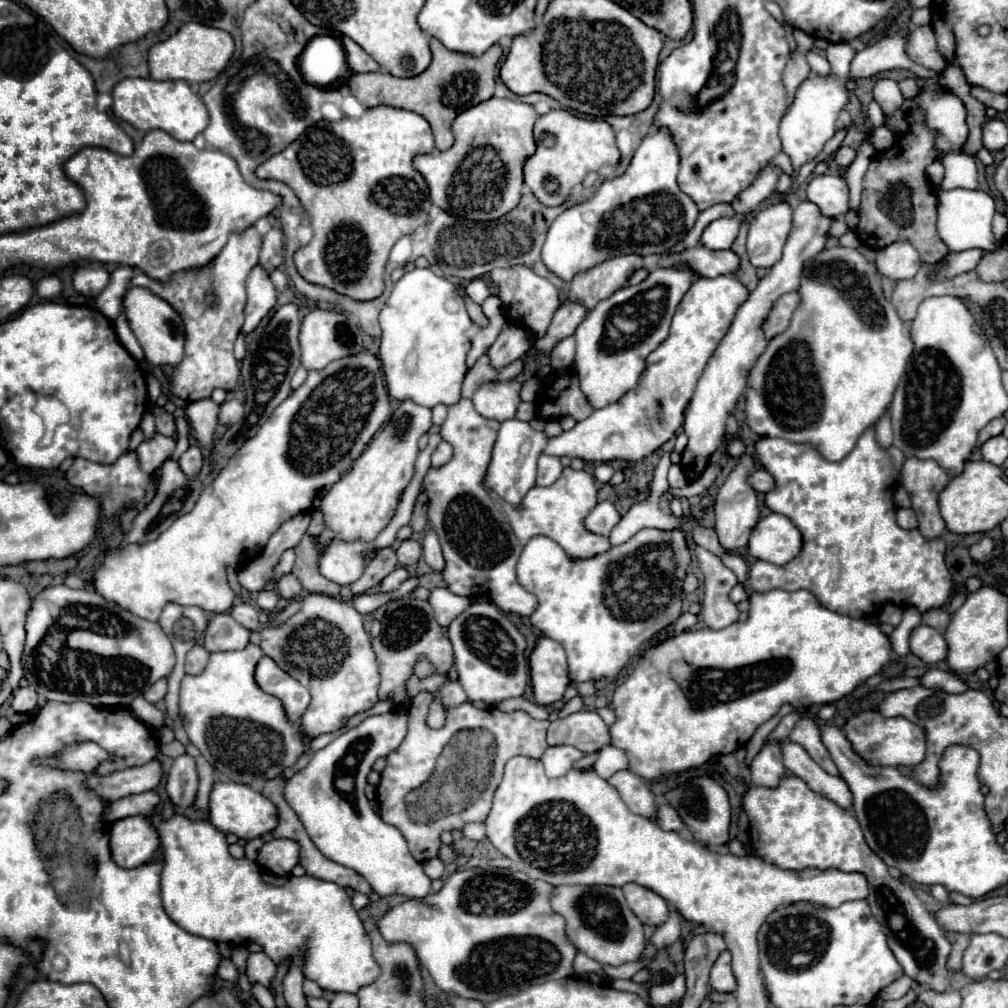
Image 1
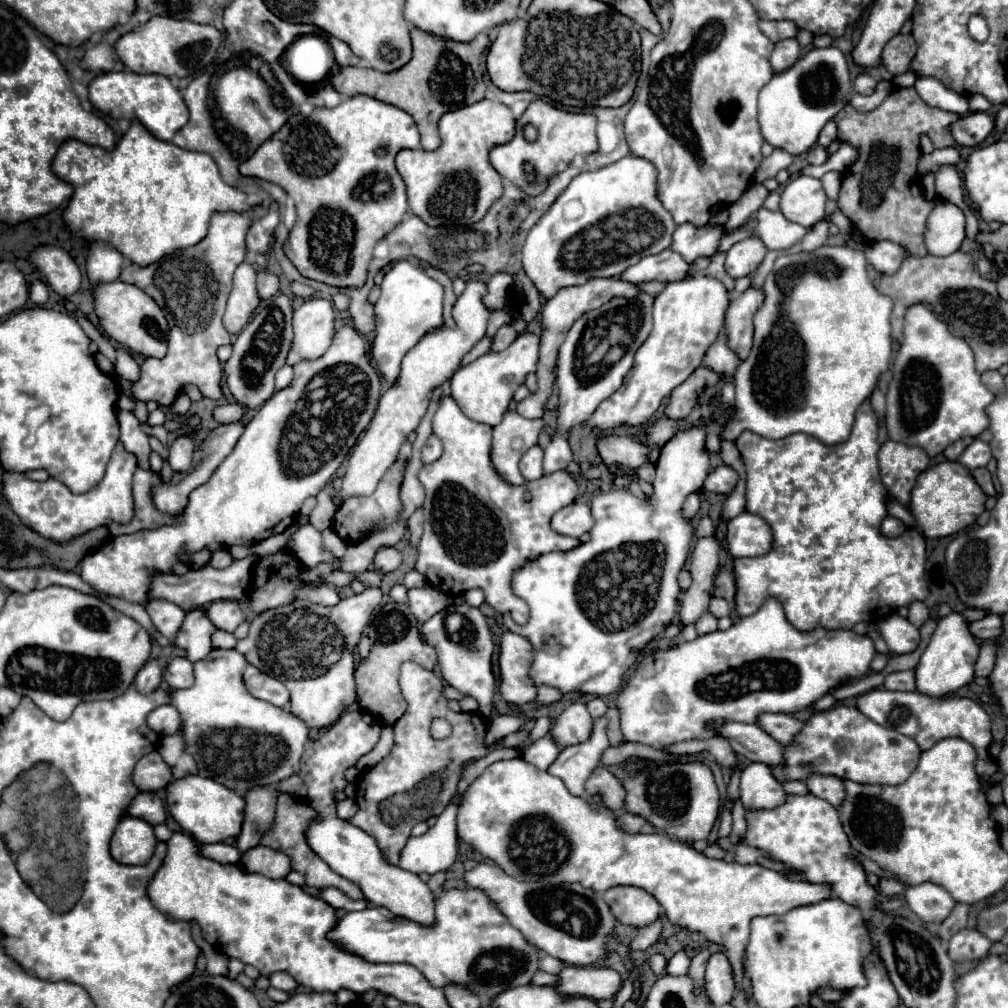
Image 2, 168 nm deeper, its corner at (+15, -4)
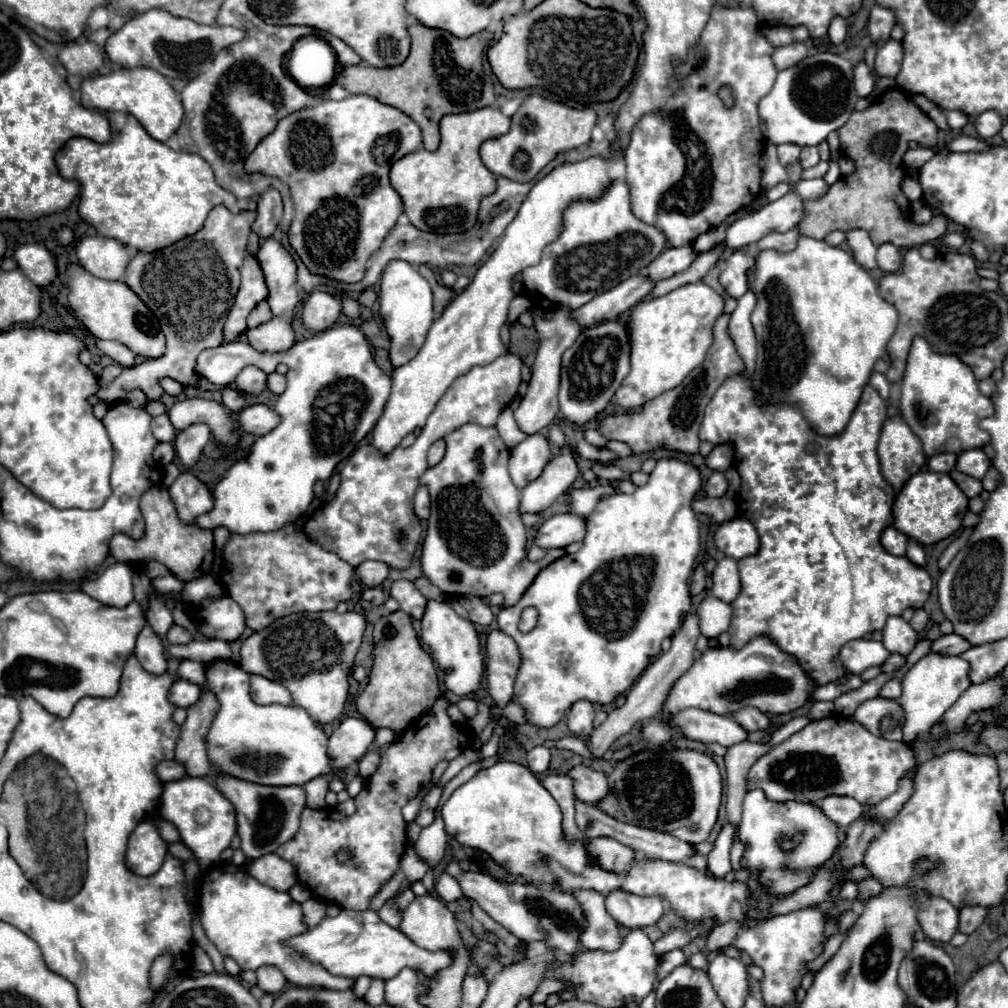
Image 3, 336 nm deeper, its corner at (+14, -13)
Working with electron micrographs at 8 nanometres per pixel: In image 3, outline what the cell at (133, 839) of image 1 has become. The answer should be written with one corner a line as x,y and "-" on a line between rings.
145,820
129,836
125,864
137,876
151,876
161,868
165,854
167,842
161,840
153,822

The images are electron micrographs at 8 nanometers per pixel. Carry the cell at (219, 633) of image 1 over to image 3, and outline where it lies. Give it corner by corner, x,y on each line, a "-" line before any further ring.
173,626
173,628
167,632
167,640
169,640
171,644
189,644
189,642
193,642
191,634
189,634
183,626

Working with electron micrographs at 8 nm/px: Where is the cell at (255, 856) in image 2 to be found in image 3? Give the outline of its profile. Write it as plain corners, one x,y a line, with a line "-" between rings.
265,854
247,866
247,872
273,890
289,890
297,882
293,866
277,854

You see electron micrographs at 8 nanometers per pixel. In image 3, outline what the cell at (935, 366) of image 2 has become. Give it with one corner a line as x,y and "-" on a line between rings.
921,336
913,338
907,368
905,390
901,384
899,414
915,436
923,442
925,456
941,452
961,454
971,448
983,448
989,442
989,434
979,428
979,420
993,414
993,404
979,392
973,370
953,354
935,352

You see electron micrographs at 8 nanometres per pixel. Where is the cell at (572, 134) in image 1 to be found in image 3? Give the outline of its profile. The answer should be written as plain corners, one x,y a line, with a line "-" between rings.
529,96
511,118
511,130
505,136
483,142
481,160
495,176
515,182
531,182
559,152
589,144
595,122
597,114
591,108
575,110
541,96

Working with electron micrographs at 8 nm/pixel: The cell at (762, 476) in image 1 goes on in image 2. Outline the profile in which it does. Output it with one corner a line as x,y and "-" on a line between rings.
720,465
716,467
704,481
704,489
712,491
712,493
730,493
734,489
738,481
738,475
734,469
730,469
728,465

